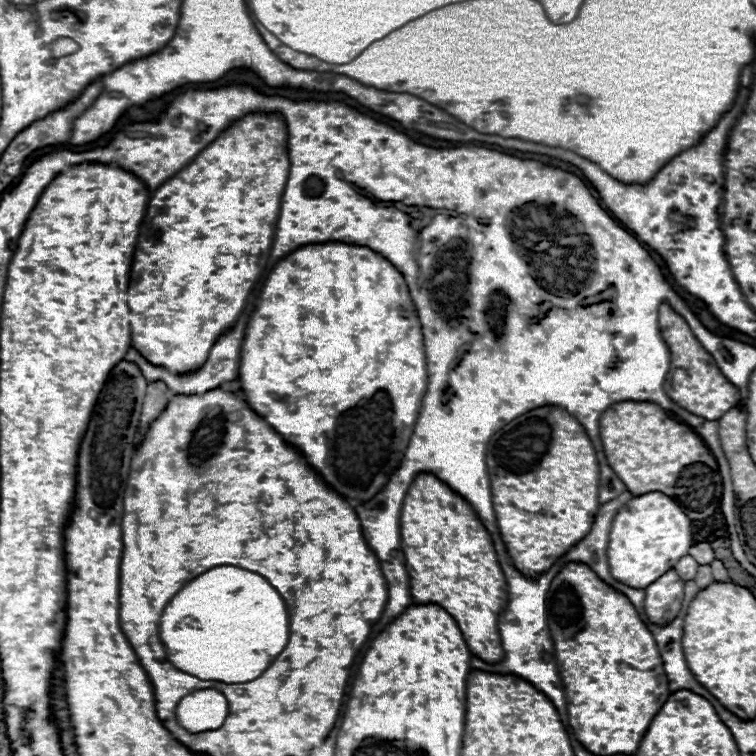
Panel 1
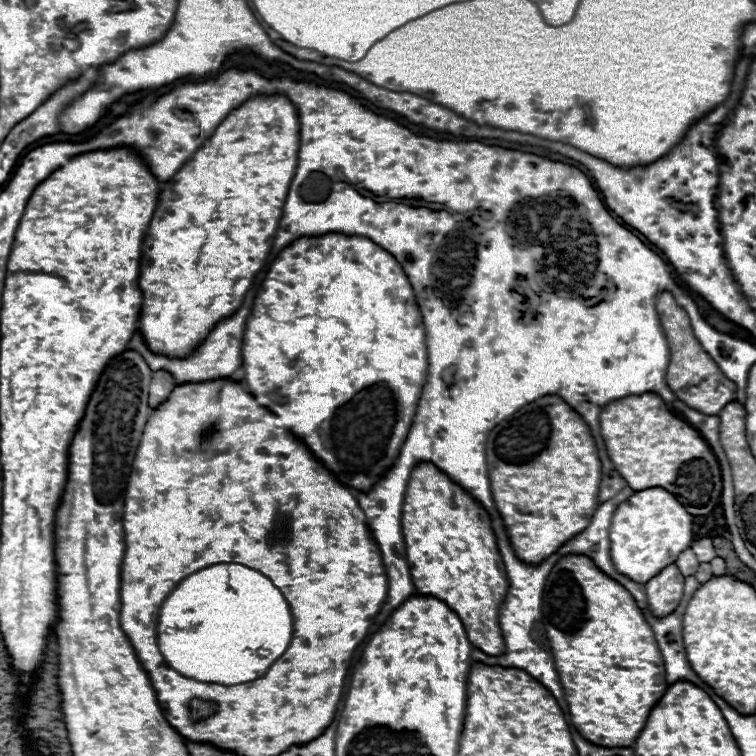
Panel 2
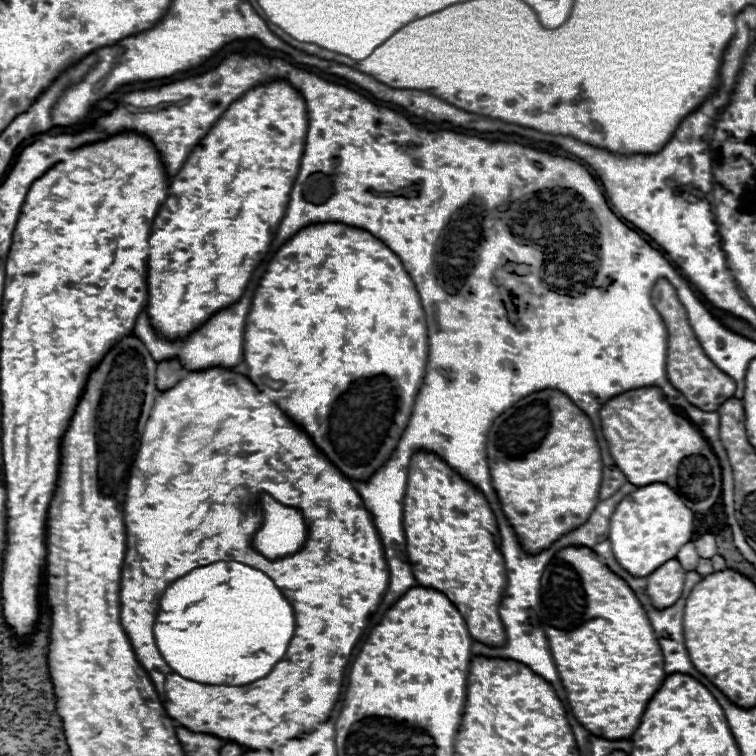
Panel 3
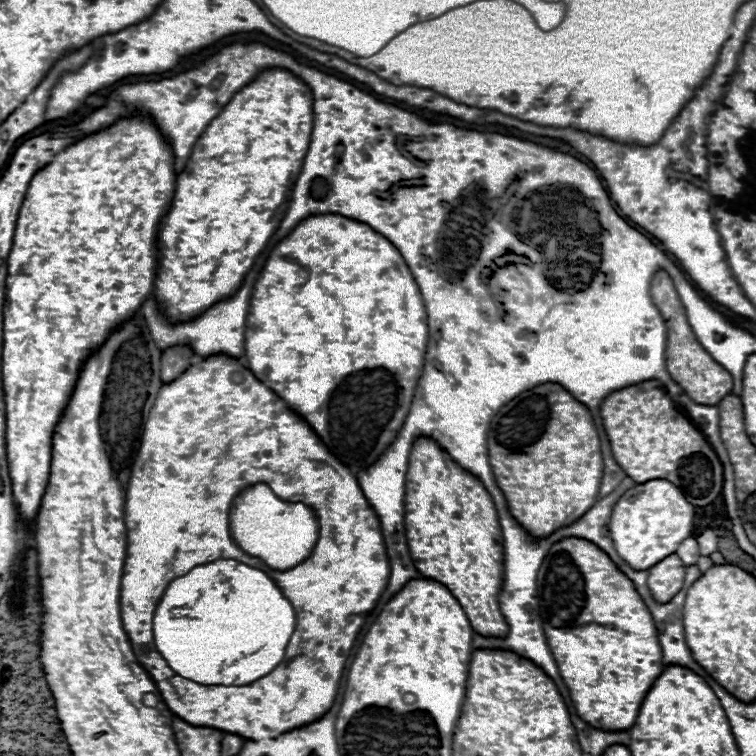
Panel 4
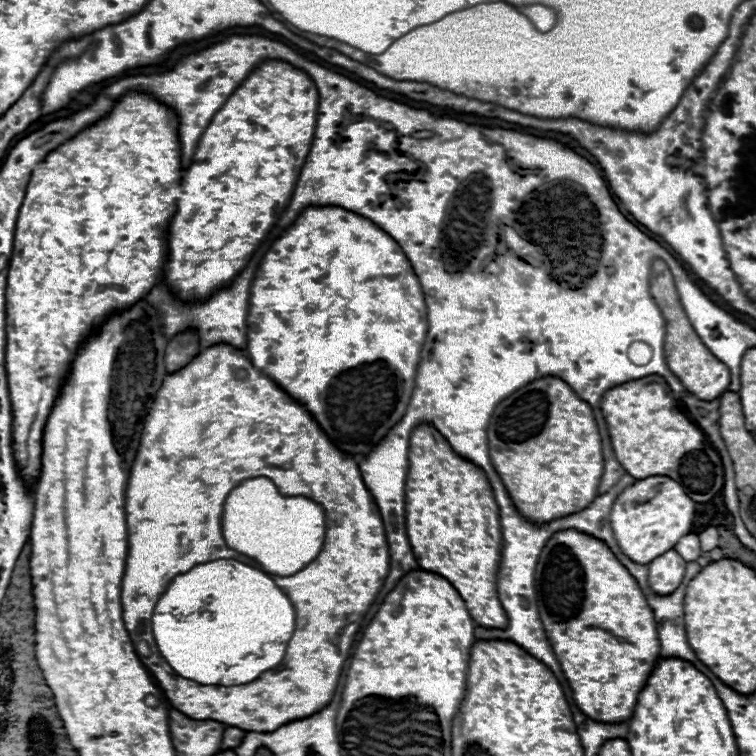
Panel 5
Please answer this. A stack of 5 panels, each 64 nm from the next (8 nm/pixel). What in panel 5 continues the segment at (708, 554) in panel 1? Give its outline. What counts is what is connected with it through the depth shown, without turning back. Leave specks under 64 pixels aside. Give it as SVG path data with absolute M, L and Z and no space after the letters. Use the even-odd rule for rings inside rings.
M710 526L700 534L700 548L704 552L708 552L708 550L712 550L716 546L718 546L718 530L714 526Z

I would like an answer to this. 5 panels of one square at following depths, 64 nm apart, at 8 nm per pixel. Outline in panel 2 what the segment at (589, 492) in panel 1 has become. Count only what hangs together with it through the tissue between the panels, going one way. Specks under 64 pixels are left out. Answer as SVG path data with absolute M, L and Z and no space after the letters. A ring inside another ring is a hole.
M542 396L540 400L532 400L532 404L526 404L516 416L510 416L508 420L502 420L496 428L492 428L492 432L488 434L488 442L486 442L486 460L488 460L488 472L490 472L490 482L492 482L492 492L494 492L494 502L496 508L506 524L506 532L512 540L512 548L516 548L516 556L520 560L524 560L526 564L540 564L546 556L550 556L552 552L556 552L556 548L560 548L564 544L564 540L570 540L572 536L580 534L592 520L592 514L598 508L598 488L600 488L600 476L602 476L602 464L598 458L598 450L596 450L596 442L594 436L588 428L588 424L584 422L582 416L578 416L578 412L574 408L570 408L560 396Z

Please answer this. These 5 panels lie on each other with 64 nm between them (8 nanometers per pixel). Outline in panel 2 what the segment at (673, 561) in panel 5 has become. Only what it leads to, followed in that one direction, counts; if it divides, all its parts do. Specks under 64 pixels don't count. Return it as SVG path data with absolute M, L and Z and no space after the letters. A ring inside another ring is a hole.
M668 564L660 576L654 576L646 584L648 606L656 616L670 614L680 602L680 570L676 564Z

